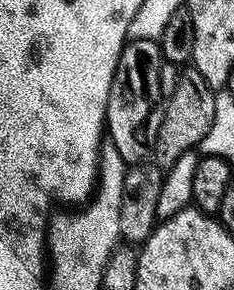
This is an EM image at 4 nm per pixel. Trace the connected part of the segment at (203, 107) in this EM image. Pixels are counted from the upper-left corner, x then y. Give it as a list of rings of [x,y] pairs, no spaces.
[[[190,64],[184,65],[177,76],[177,88],[166,95],[163,108],[163,119],[157,128],[153,147],[154,165],[168,168],[176,164],[183,152],[196,149],[202,138],[213,125],[215,97],[217,91],[205,84],[205,79],[197,68]]]

